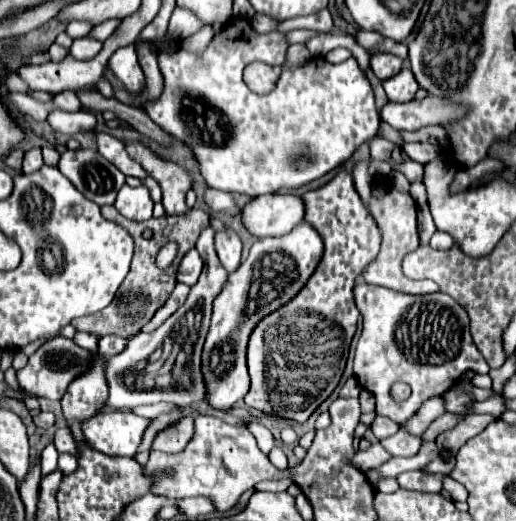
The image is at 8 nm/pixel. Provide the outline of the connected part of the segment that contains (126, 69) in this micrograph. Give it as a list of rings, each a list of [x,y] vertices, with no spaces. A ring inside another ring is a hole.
[[[126,46],[126,48],[118,48],[112,58],[110,58],[110,68],[114,70],[114,74],[118,76],[118,80],[130,90],[130,92],[140,92],[144,86],[144,78],[140,74],[140,66],[136,60],[136,52],[134,46]]]

